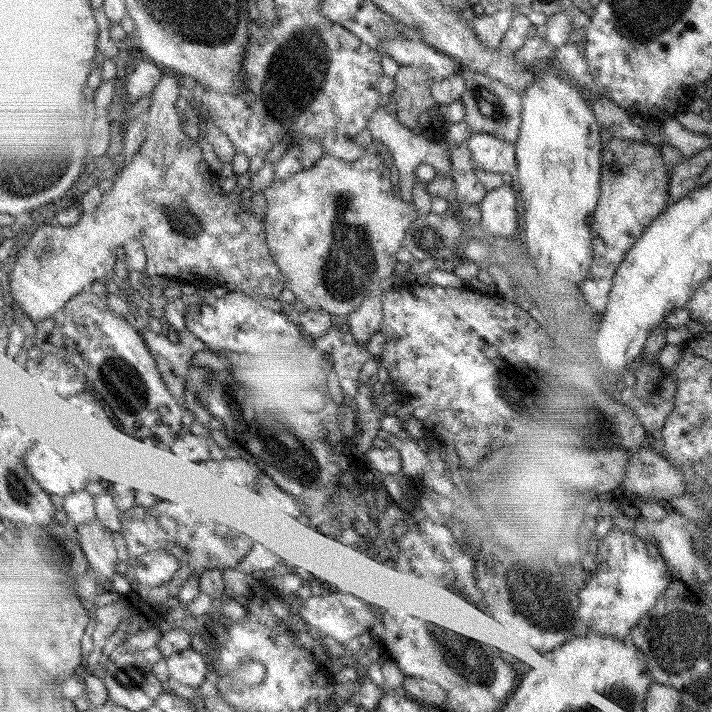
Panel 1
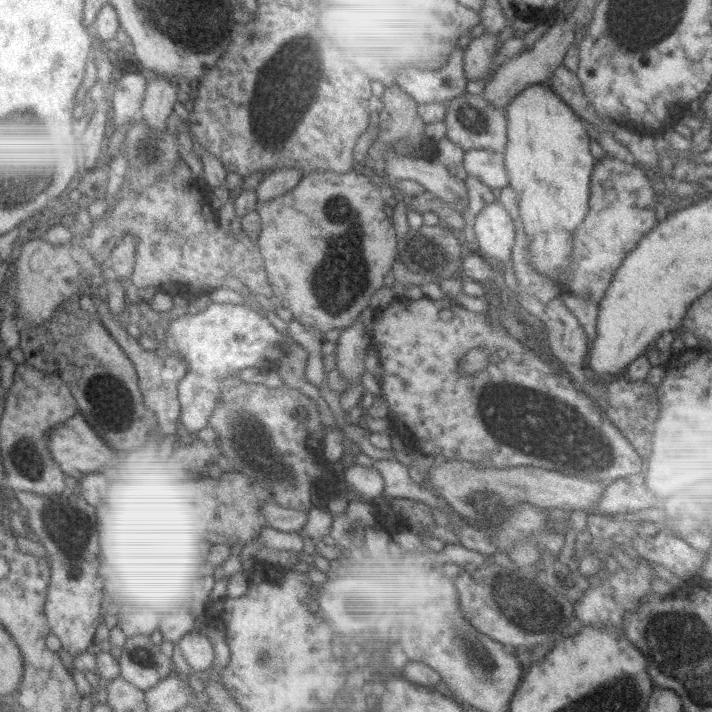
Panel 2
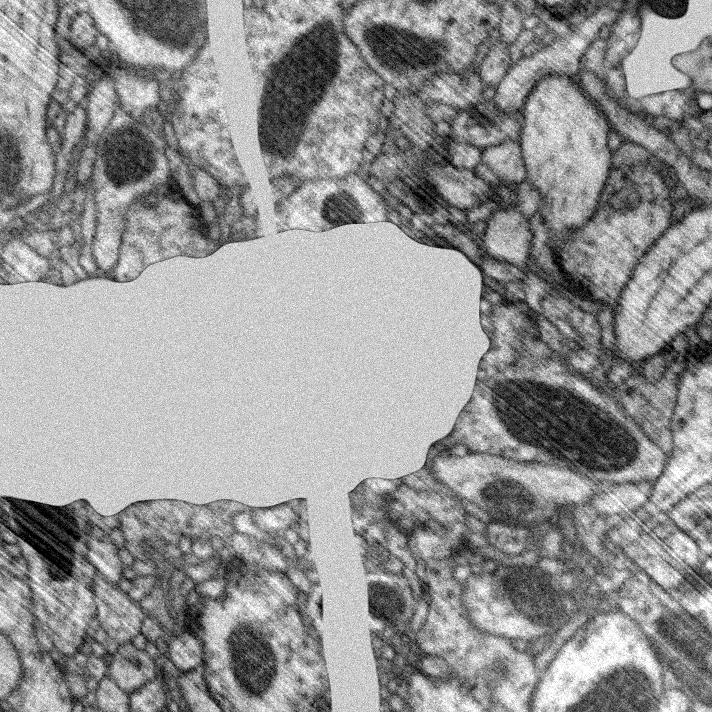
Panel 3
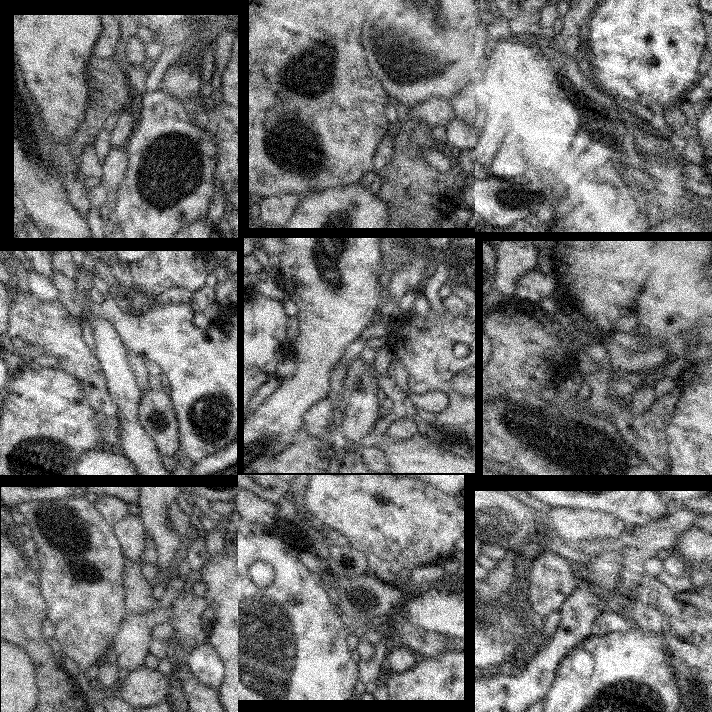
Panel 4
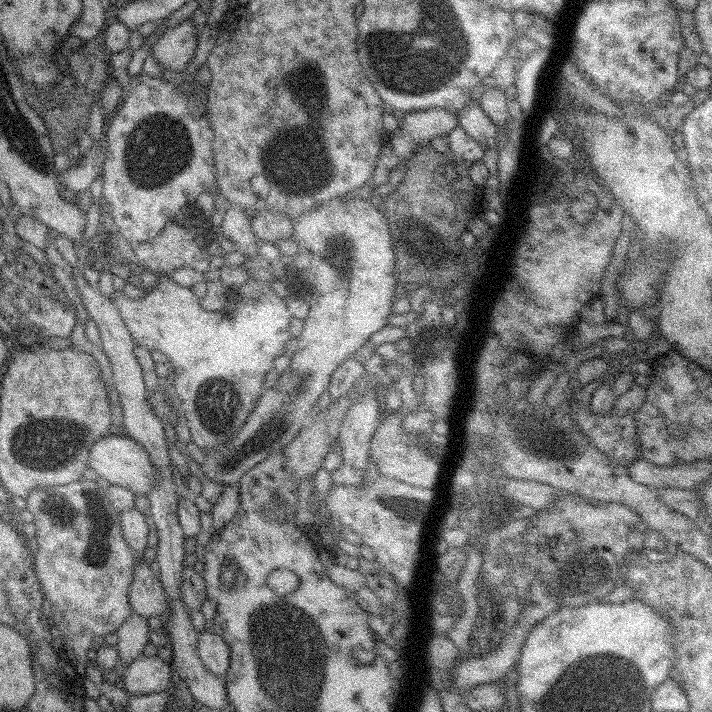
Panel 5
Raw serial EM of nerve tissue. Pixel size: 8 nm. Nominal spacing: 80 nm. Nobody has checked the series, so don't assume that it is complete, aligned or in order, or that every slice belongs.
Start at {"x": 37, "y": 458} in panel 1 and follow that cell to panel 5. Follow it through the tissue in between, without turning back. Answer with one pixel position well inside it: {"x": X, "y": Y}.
{"x": 122, "y": 463}

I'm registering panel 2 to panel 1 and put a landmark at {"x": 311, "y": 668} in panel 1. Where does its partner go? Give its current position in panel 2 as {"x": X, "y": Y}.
{"x": 318, "y": 656}

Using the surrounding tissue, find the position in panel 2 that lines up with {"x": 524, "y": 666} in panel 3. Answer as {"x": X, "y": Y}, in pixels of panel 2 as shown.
{"x": 509, "y": 669}

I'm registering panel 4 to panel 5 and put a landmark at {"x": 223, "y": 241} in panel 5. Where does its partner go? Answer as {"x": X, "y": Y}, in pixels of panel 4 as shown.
{"x": 216, "y": 257}

